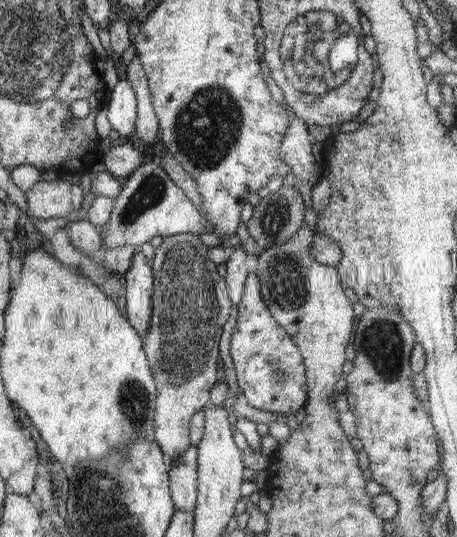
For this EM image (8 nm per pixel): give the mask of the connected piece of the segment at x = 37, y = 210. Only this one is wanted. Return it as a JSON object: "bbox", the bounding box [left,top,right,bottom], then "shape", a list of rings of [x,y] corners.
{"bbox":[26,175,83,220],"shape":[[[67,175],[51,181],[36,182],[26,193],[27,211],[31,217],[44,220],[53,218],[71,218],[71,212],[81,208],[83,202],[83,188],[81,185],[69,184]]]}

